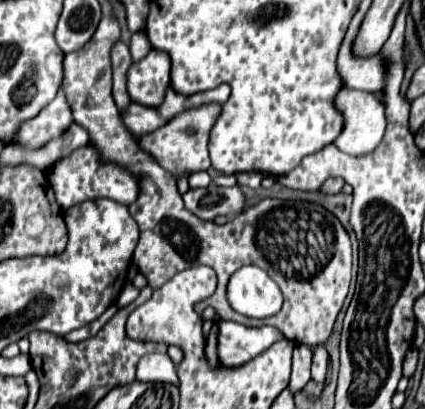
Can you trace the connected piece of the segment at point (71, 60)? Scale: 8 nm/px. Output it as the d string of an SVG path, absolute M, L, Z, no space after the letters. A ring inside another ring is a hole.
M101 19L95 35L85 43L85 47L65 55L61 87L65 91L65 97L71 107L75 123L87 127L91 143L99 149L101 157L105 161L125 165L127 169L131 169L139 177L139 185L141 185L139 199L133 205L129 205L129 213L133 215L133 219L137 221L139 231L141 231L141 239L137 243L135 257L133 257L133 263L139 267L139 273L147 279L151 289L159 289L161 285L165 285L165 281L169 281L179 271L195 267L195 265L207 265L207 267L215 269L219 283L217 283L217 291L209 299L205 299L195 306L199 315L207 307L213 307L219 319L235 321L245 327L271 325L271 327L279 329L283 333L283 337L293 341L295 345L297 343L309 345L309 347L323 345L331 335L335 317L343 305L343 299L347 297L349 281L351 281L351 241L349 241L349 235L347 235L345 227L341 225L341 221L317 203L283 201L283 199L263 199L257 205L247 207L243 213L239 213L237 217L233 217L225 225L217 225L213 221L201 221L199 217L189 213L183 207L183 199L177 193L177 183L173 181L173 177L169 177L151 157L147 157L139 151L137 139L125 129L121 117L119 117L119 109L111 97L111 61L109 61L111 45L117 39L119 39L117 21L115 19ZM243 265L255 265L255 267L263 269L269 277L273 277L273 281L277 281L279 289L283 291L283 299L285 299L283 309L277 315L273 315L265 321L253 321L253 319L241 317L239 313L233 313L233 309L229 309L229 303L225 301L225 285L227 285L229 277Z

